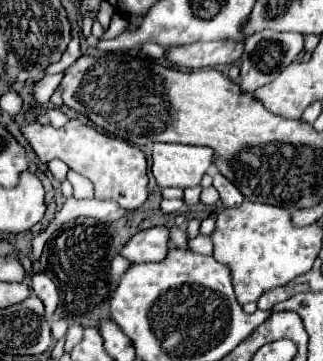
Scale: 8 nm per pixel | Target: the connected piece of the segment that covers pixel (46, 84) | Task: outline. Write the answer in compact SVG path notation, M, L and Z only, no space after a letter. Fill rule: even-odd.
M54 74L54 76L44 76L40 82L34 84L34 102L38 106L50 106L50 96L54 94L58 82L62 80L62 74Z

